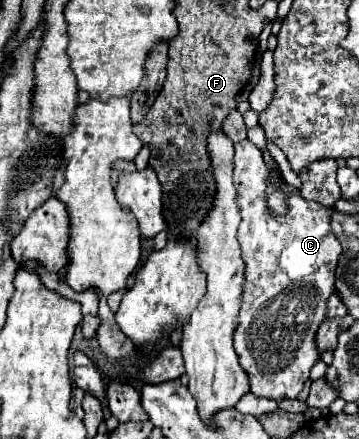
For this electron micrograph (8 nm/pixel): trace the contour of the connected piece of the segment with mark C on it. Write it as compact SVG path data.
M249 139L235 143L233 165L233 183L237 189L237 207L241 213L237 239L241 245L241 257L245 261L245 291L239 313L239 329L235 331L235 351L241 367L249 375L251 393L281 403L285 399L299 397L305 381L309 379L311 367L321 359L315 335L319 325L327 317L327 299L335 293L335 269L343 249L331 233L329 223L325 221L325 207L319 207L317 201L299 197L299 189L295 189L293 185L281 185L281 189L289 193L287 213L275 215L271 211L271 207L267 205L271 173L265 167L261 151Z

